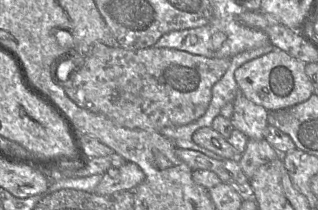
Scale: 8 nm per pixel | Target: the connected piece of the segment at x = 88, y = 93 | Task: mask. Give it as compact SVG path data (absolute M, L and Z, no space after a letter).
M95 44L82 63L77 66L74 63L74 71L67 80L61 81L56 77L58 65L51 66L51 76L79 107L103 114L125 128L159 132L165 127L190 124L203 116L211 100L212 87L229 65L230 58L208 58L171 48L125 49Z

